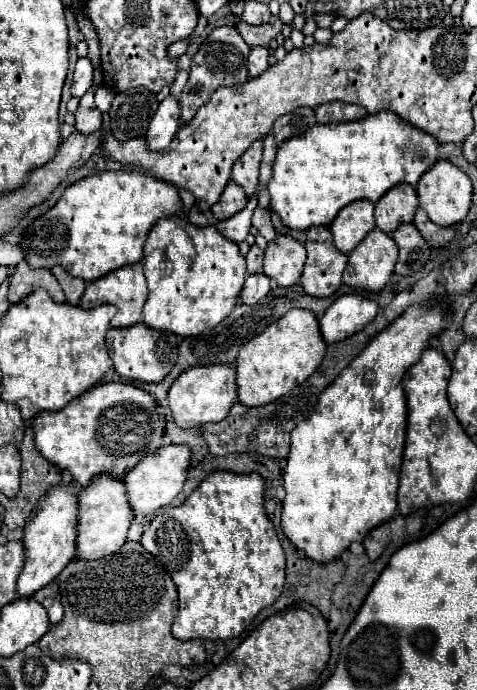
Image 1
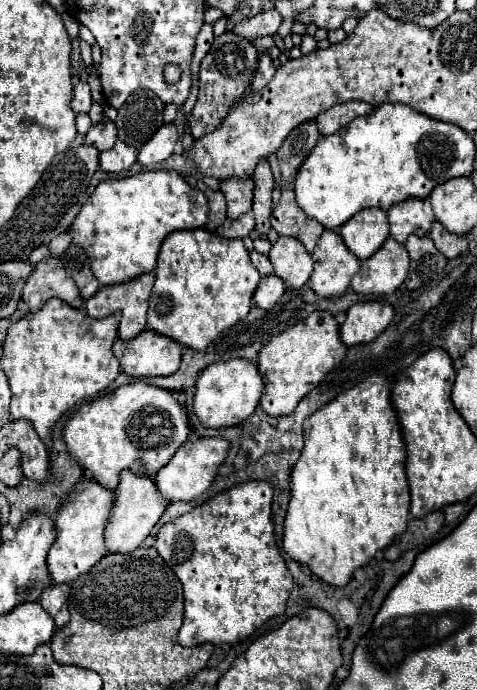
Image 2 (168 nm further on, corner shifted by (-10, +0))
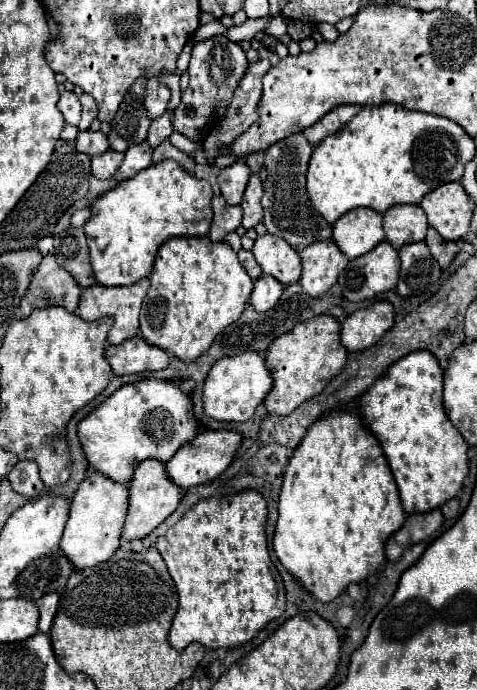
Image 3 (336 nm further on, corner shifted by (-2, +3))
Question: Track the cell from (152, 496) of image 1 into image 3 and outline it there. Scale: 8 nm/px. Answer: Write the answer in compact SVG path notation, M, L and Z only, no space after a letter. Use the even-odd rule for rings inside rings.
M200 431L192 441L184 443L178 453L174 453L174 457L166 463L166 473L170 481L184 491L202 483L210 483L230 465L240 441L242 437L234 431Z

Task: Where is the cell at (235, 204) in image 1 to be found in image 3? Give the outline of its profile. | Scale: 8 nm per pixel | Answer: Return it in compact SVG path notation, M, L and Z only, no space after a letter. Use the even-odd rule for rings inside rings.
M238 159L236 163L232 163L230 167L220 171L218 185L220 185L220 193L228 205L238 205L242 201L248 177L250 177L250 169L242 159Z

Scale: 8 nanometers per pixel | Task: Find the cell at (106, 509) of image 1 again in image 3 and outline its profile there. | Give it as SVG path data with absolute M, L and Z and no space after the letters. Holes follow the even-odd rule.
M146 459L142 461L136 469L134 475L128 483L130 487L130 503L128 503L128 513L126 521L122 525L122 541L134 541L134 539L144 539L154 527L158 527L180 503L182 489L178 489L164 471L164 463L156 459Z

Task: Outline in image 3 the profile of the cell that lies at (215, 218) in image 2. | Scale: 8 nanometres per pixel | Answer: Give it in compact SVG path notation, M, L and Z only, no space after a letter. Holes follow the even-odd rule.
M196 164L194 175L198 179L204 179L211 183L214 194L219 195L219 185L217 183L217 177L220 173L220 169L217 169L216 167L210 166L210 165L202 165L202 164Z

